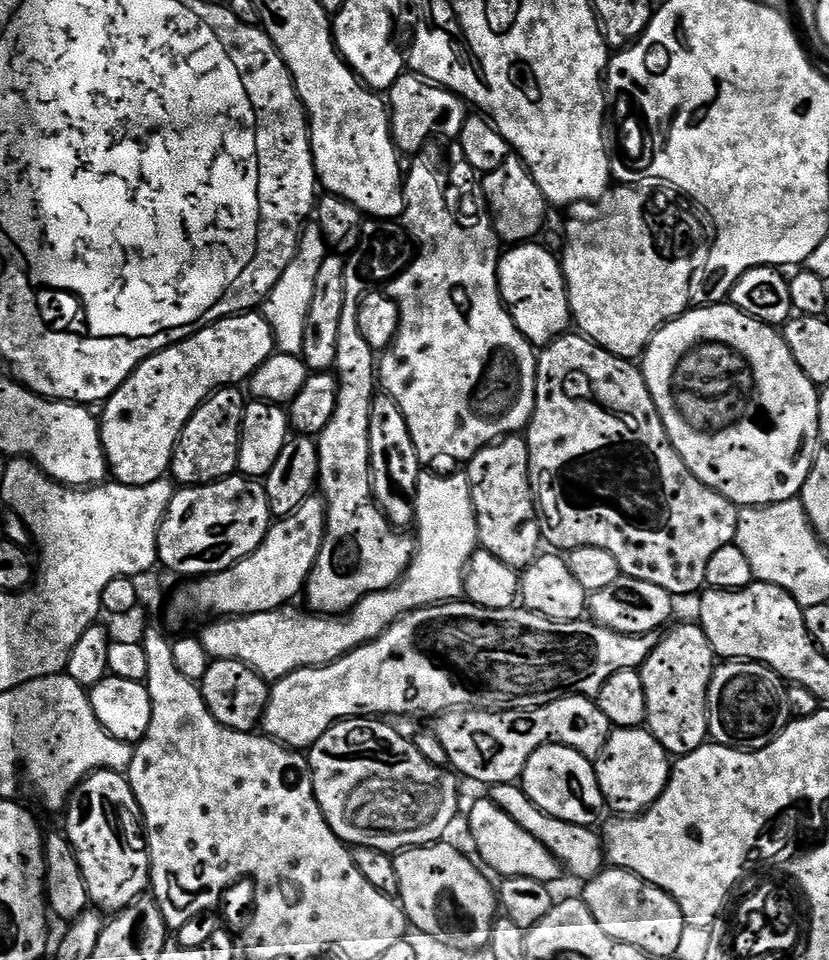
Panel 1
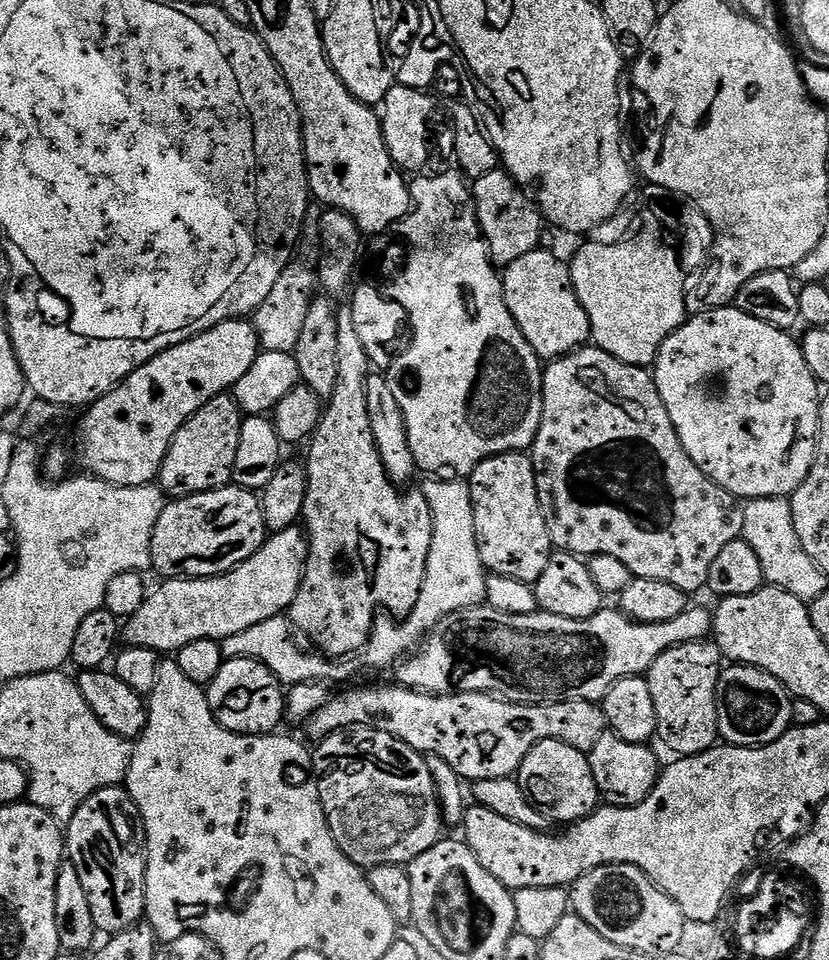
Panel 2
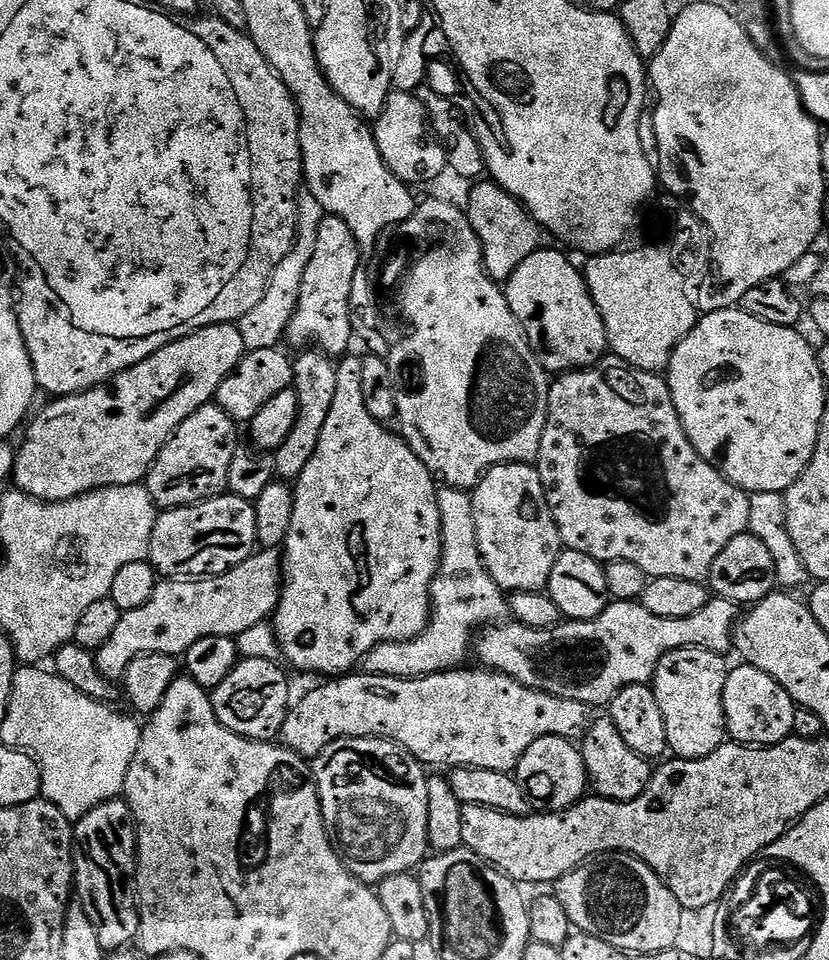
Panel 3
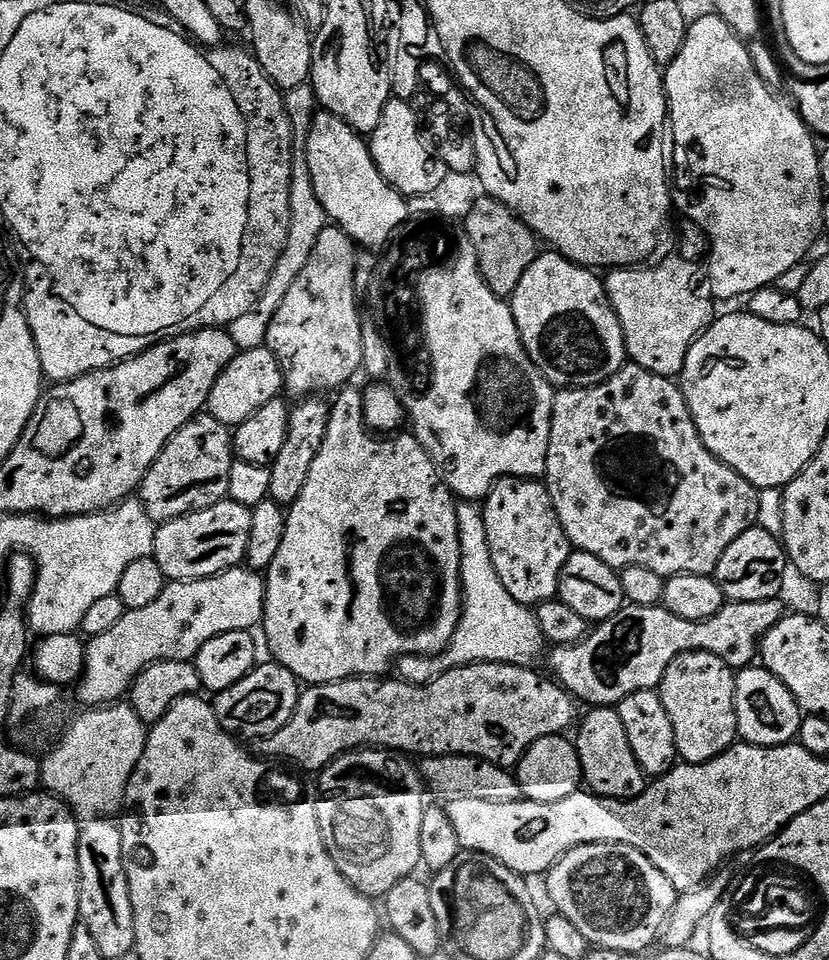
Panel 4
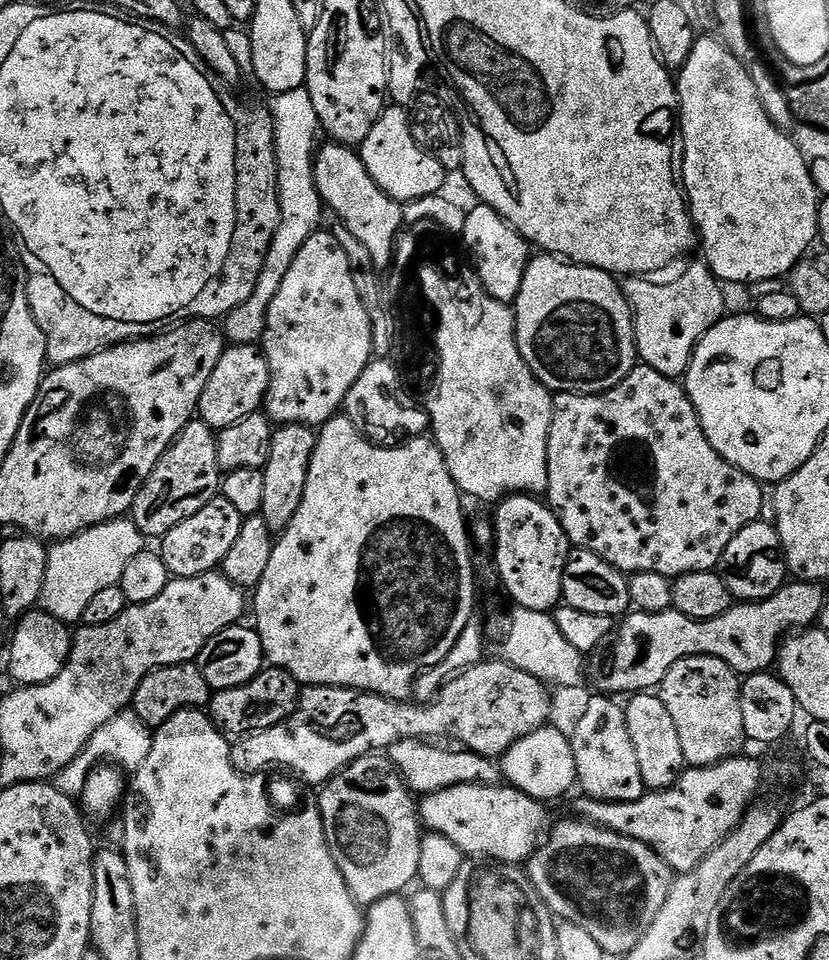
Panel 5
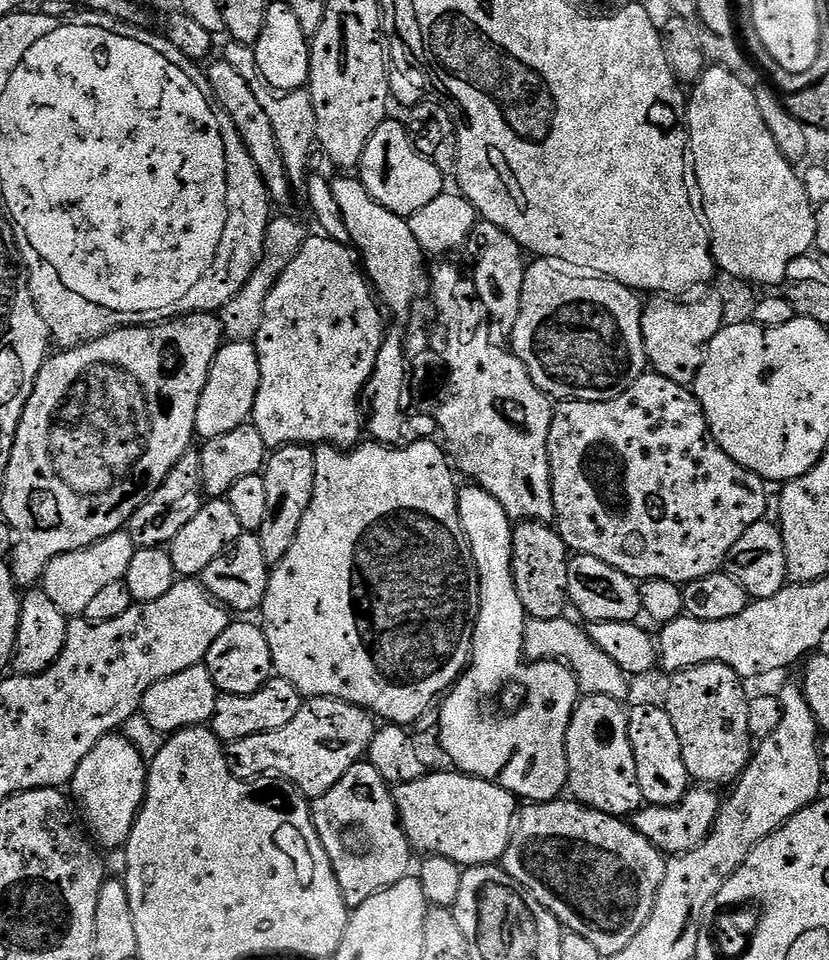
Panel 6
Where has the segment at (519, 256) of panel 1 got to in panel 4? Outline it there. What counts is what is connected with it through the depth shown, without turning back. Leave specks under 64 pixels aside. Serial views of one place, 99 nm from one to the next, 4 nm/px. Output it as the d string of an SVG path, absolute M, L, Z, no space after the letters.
M555 250L545 253L545 256L544 253L537 255L536 261L526 270L526 274L522 274L522 282L518 282L510 297L520 340L536 369L557 389L589 388L601 384L620 371L628 360L622 326L608 303L604 280L596 277L599 275L593 269L567 260Z

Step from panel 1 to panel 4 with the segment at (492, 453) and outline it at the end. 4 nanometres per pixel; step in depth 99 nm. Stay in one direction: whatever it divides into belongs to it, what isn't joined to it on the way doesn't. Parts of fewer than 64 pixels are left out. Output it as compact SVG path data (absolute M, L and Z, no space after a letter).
M504 476L482 501L490 562L510 598L535 606L557 599L562 566L574 549L552 508L548 489L536 478Z

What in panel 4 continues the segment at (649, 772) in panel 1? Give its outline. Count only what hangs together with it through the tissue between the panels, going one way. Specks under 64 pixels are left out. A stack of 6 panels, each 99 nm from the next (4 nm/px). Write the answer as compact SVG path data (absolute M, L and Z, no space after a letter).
M612 706L593 707L585 716L583 713L575 732L580 774L587 791L594 796L603 796L605 800L639 798L645 790L646 777L642 766L638 766L638 758L634 758L634 750L630 750L630 738L626 738L626 726L622 726L619 711Z

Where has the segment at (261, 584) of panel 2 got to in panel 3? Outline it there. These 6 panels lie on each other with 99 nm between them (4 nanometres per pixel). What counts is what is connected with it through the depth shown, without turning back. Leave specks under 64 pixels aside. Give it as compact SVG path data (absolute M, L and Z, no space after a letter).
M257 550L238 566L217 576L164 578L150 602L121 615L114 638L95 649L97 668L108 681L119 681L126 666L142 654L170 654L180 658L202 638L241 636L250 626L265 623L275 613L282 587L282 556L276 550Z

